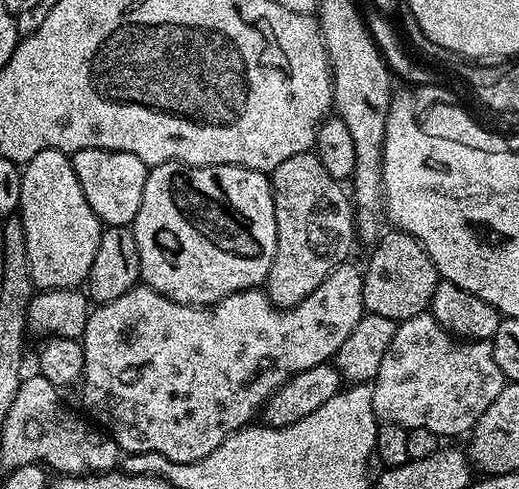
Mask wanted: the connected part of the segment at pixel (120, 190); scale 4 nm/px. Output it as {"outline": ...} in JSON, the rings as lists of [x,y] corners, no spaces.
{"outline":[[[82,149],[71,156],[74,173],[90,201],[90,209],[109,227],[126,227],[136,219],[142,205],[142,189],[146,189],[149,166],[138,157],[125,151],[106,149]]]}

